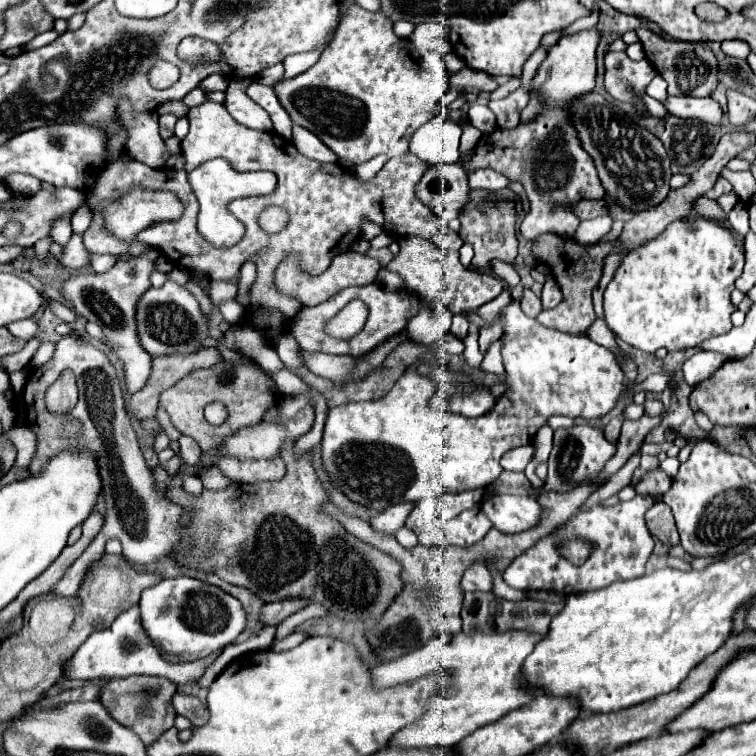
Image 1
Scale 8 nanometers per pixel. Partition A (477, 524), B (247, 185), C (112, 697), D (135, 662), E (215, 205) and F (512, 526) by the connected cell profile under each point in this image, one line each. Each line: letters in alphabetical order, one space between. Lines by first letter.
A
B E
C
D
F

